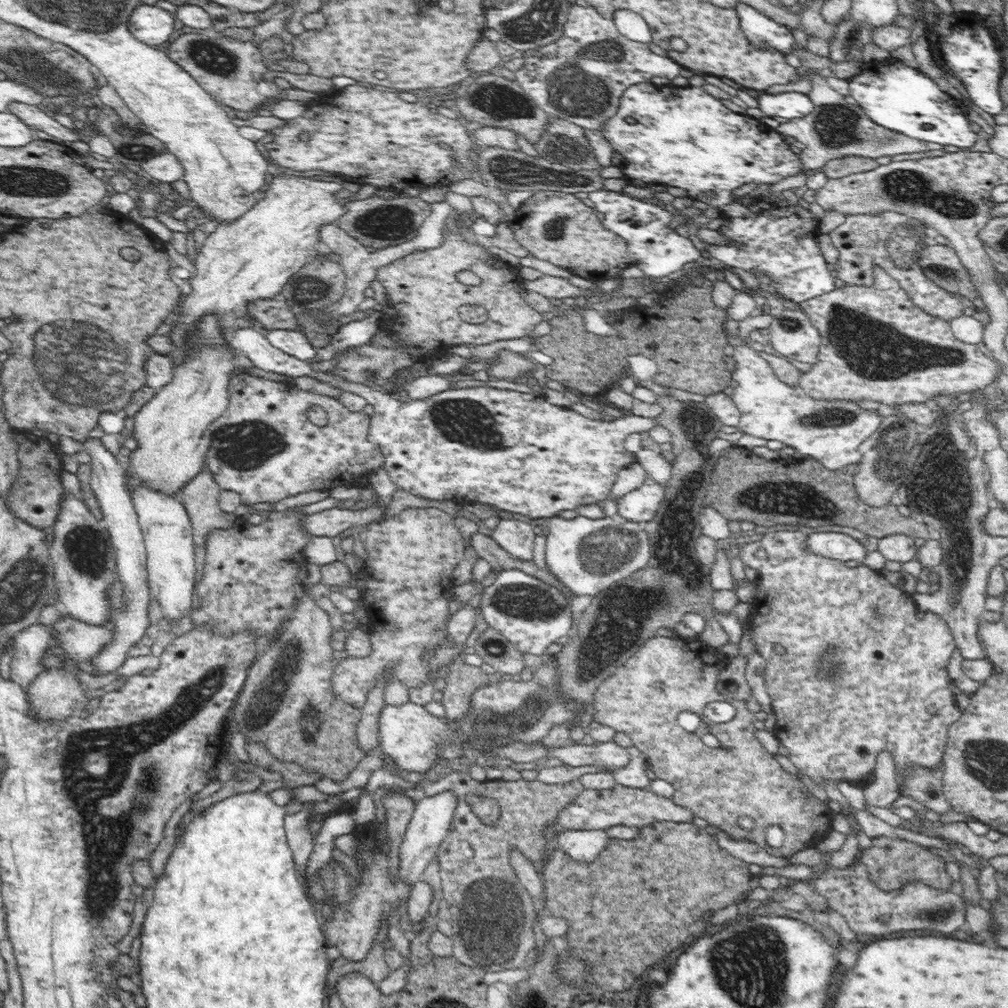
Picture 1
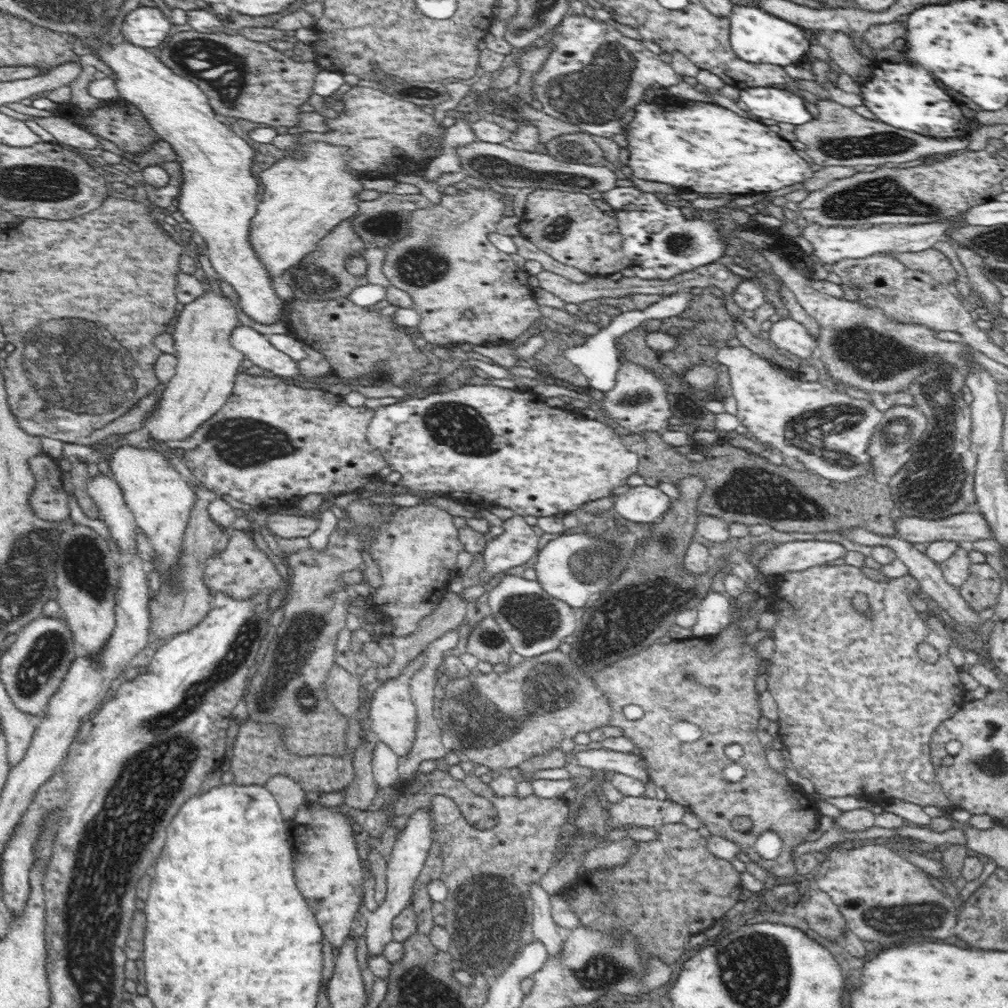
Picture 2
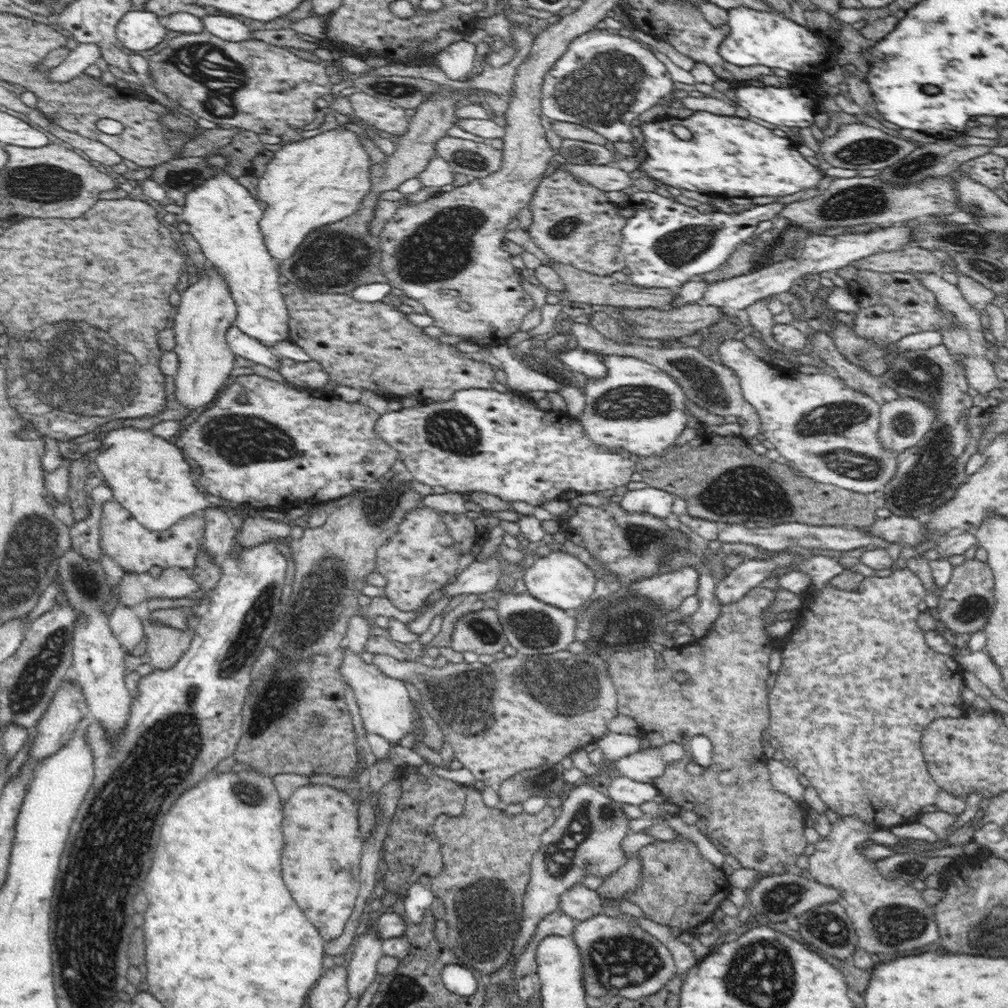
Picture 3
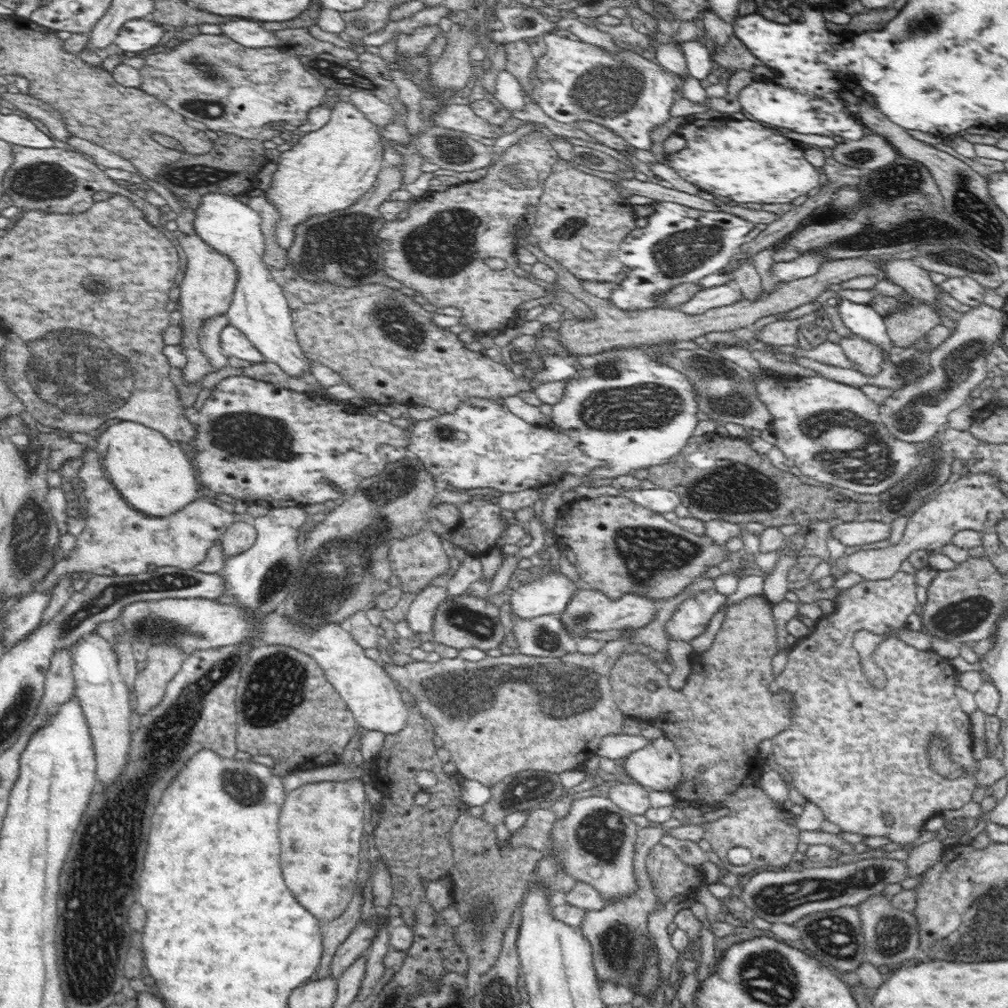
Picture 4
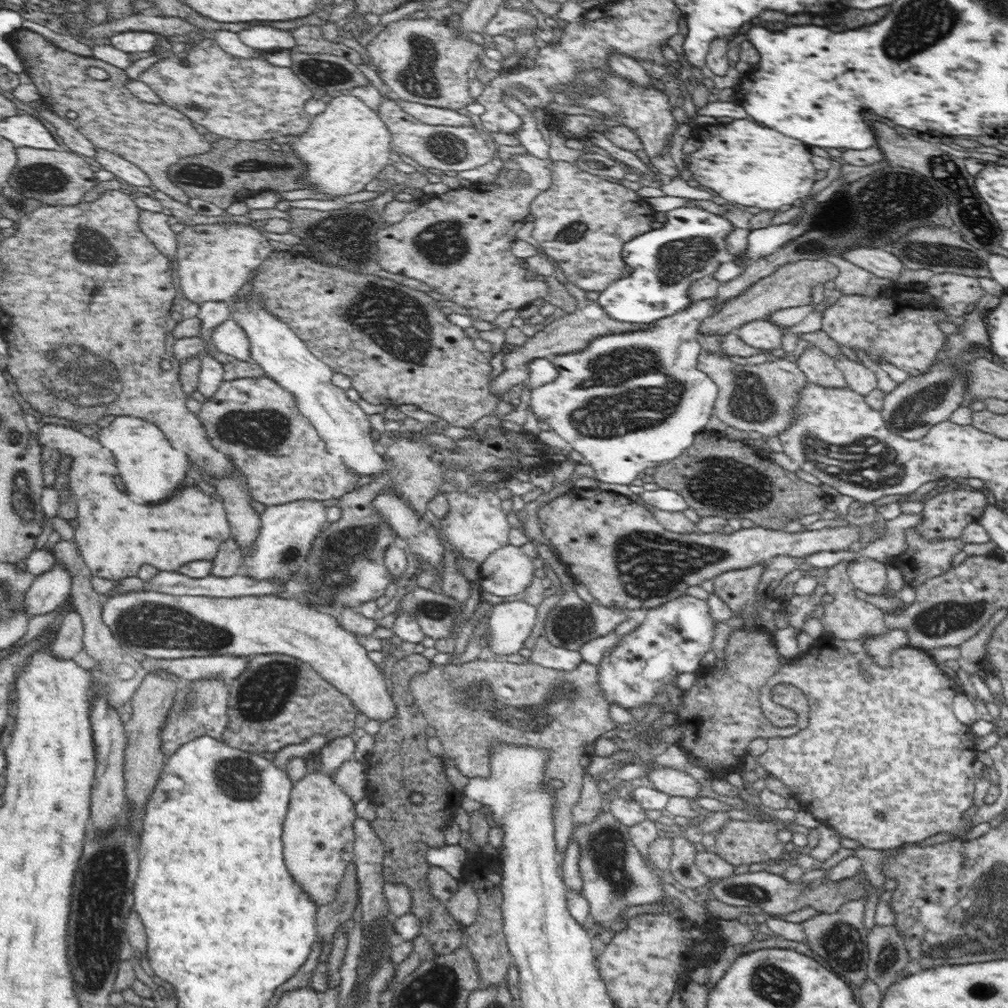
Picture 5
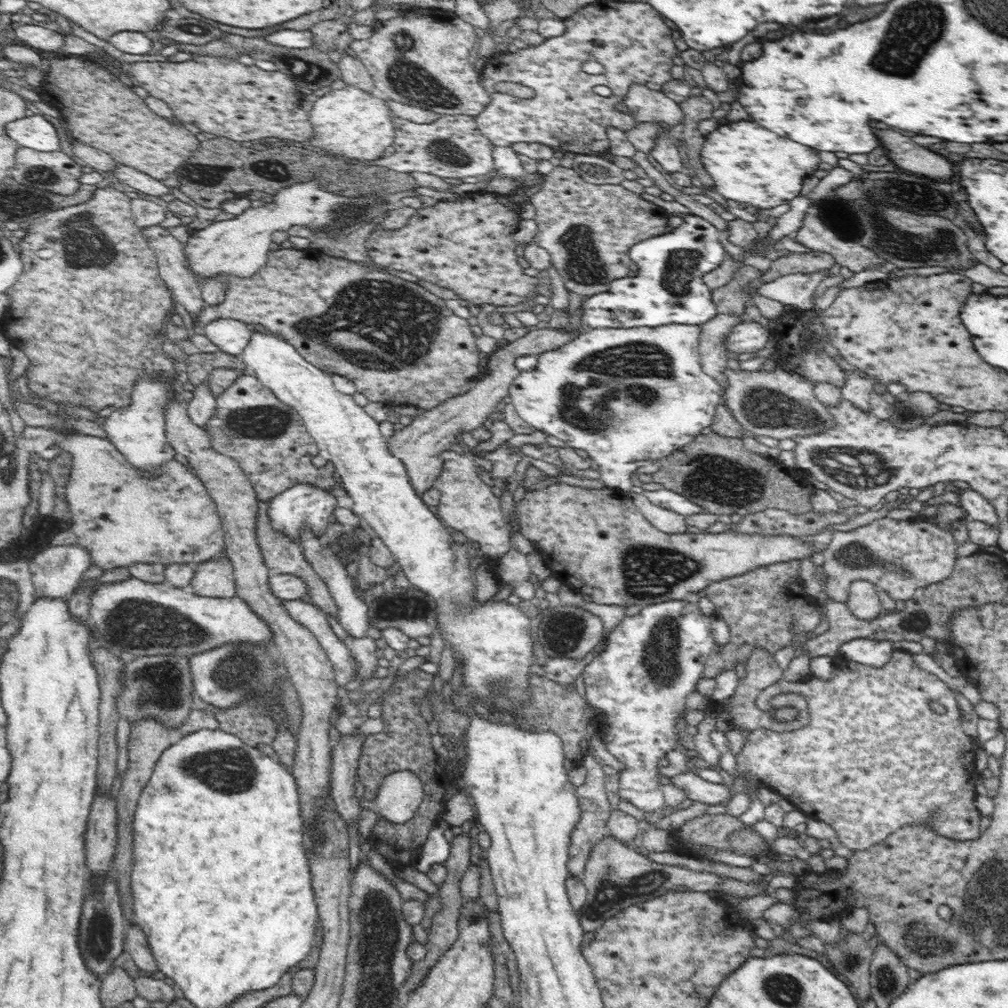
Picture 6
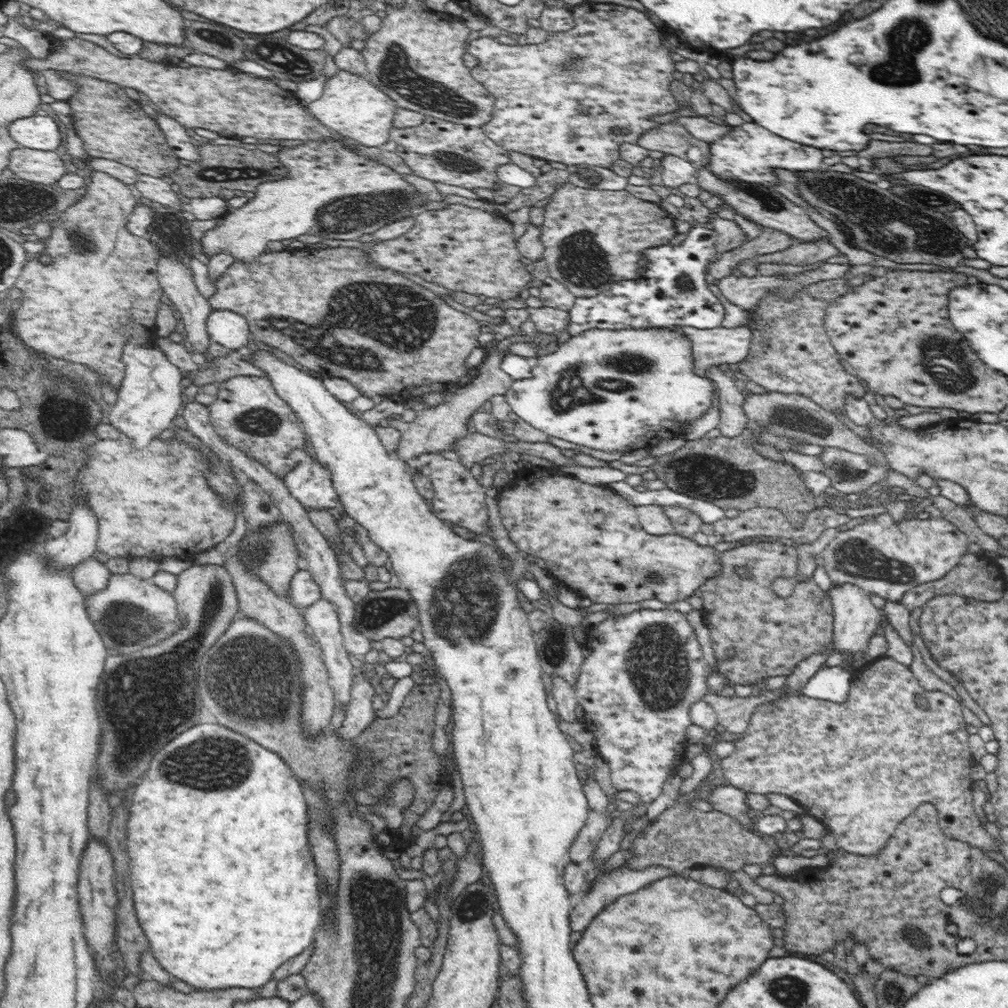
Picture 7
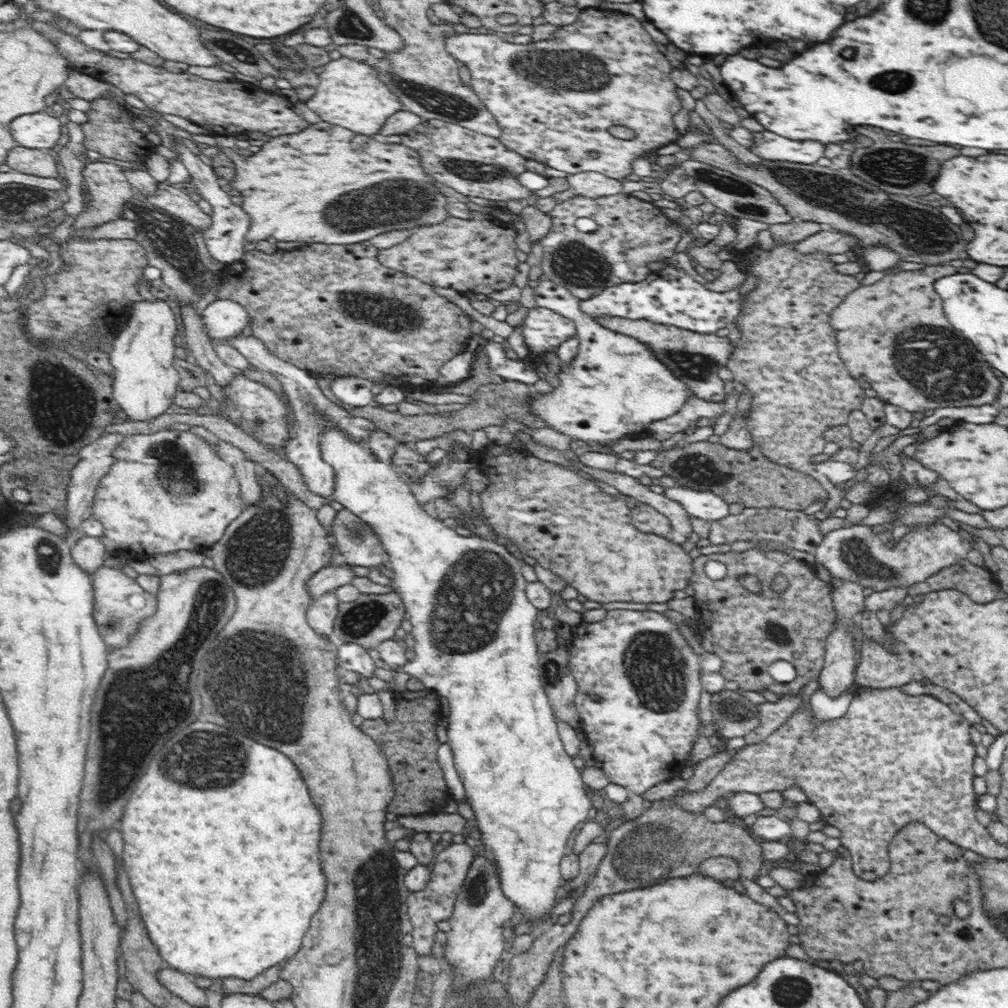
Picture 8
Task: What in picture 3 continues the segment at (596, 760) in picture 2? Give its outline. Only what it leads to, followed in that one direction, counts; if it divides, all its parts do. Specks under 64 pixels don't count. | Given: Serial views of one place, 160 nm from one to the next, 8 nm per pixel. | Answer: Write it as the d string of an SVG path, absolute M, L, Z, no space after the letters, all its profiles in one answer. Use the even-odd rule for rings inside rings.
M676 743L656 749L644 745L642 750L615 761L612 769L615 774L636 782L653 783L664 773L668 764L680 760L684 753L685 749Z

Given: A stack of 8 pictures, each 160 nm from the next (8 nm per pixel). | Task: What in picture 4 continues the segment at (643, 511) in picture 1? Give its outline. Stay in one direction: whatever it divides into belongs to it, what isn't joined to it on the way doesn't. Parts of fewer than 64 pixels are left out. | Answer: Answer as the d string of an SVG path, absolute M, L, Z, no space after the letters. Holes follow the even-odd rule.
M628 488L625 497L665 517L672 517L674 508L681 504L681 498L678 496L678 493L659 488Z

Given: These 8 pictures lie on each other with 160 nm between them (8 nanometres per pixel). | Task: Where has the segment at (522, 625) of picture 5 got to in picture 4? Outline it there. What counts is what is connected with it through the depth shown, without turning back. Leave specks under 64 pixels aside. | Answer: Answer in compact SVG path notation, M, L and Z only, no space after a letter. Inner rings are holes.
M549 572L545 576L536 578L535 581L520 585L508 599L511 601L511 616L516 613L520 619L534 618L538 615L558 615L572 600L574 590L581 588L580 582L574 583L562 572Z

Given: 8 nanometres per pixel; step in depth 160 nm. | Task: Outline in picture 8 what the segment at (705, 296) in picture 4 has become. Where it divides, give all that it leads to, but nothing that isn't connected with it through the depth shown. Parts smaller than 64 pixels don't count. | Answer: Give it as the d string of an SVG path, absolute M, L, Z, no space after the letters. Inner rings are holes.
M546 279L533 290L538 307L572 319L577 332L576 354L570 368L561 368L560 384L552 392L534 390L529 396L531 413L539 416L552 430L570 436L574 442L614 442L647 433L652 422L676 414L694 395L648 345L596 323L580 310L581 300L566 288Z

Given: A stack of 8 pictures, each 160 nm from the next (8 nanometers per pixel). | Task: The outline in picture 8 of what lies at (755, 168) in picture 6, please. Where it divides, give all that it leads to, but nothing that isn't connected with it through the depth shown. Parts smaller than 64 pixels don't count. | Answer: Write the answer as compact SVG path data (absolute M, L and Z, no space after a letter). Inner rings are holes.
M766 129L751 133L753 145L749 148L750 152L760 156L763 160L816 164L824 156L826 146L821 142L794 141Z

